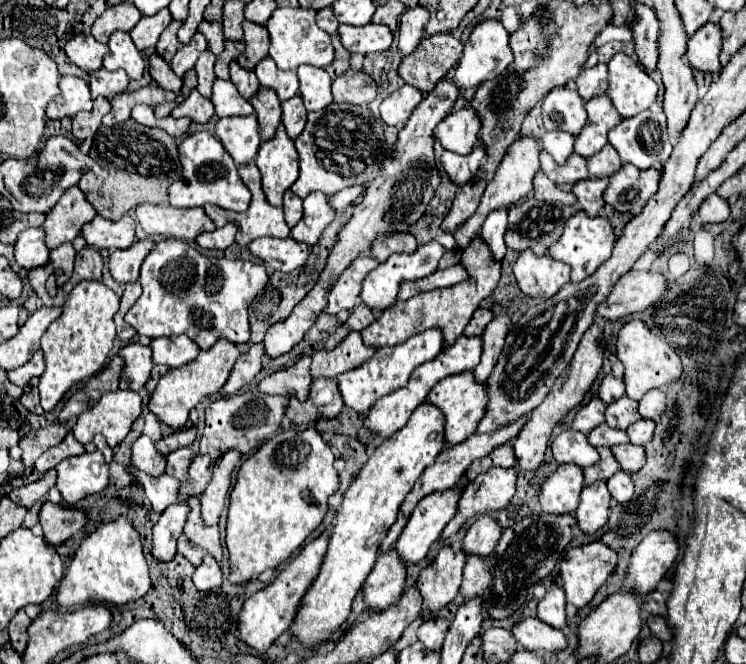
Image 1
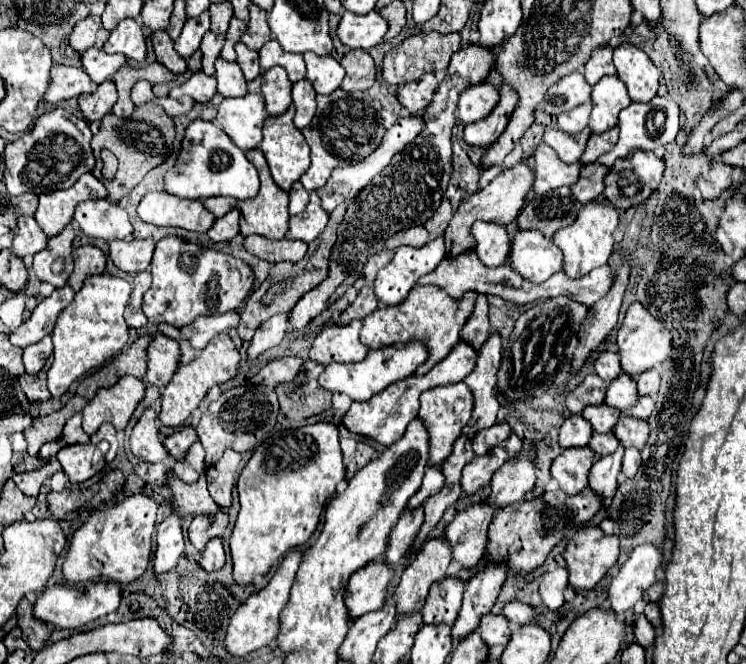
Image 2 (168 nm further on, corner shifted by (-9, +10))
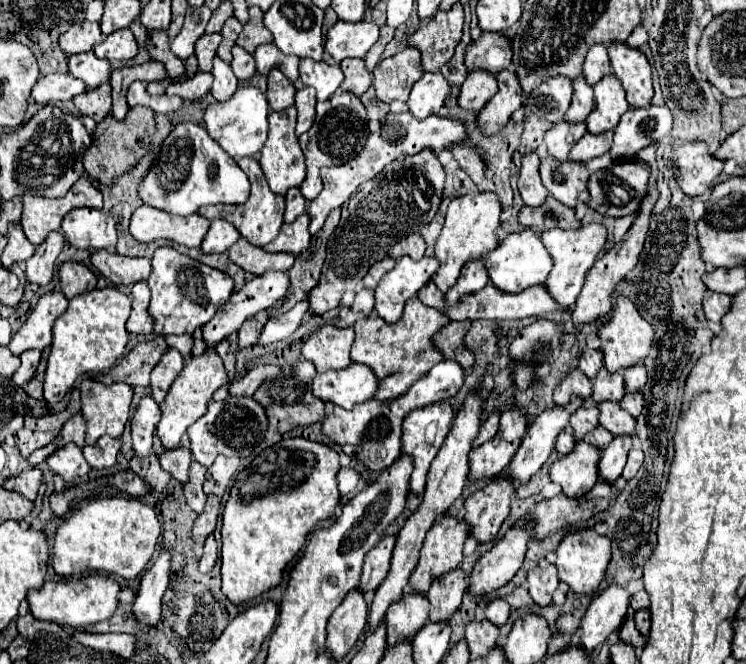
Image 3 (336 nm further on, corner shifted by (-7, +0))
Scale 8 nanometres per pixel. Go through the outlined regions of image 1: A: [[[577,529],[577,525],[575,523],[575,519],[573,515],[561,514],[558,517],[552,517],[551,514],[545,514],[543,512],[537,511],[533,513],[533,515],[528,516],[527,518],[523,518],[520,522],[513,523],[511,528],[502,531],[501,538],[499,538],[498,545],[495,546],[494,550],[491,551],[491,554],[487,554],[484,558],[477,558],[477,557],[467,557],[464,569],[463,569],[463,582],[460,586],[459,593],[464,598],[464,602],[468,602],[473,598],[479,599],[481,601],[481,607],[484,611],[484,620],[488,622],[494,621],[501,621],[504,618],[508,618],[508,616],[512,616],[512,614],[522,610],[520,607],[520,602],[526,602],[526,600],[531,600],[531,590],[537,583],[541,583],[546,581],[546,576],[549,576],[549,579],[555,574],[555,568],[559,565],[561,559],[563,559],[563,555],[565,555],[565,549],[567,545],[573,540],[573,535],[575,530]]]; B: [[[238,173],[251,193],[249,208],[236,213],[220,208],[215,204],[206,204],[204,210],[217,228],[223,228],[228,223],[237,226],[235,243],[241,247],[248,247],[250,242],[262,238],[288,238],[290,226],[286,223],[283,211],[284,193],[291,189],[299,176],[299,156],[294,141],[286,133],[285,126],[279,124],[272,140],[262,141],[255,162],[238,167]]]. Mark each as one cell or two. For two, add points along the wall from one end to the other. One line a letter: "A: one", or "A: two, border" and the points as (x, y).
A: one
B: two, border (255, 162), (255, 166), (259, 171), (260, 183), (265, 199), (274, 206), (282, 207)

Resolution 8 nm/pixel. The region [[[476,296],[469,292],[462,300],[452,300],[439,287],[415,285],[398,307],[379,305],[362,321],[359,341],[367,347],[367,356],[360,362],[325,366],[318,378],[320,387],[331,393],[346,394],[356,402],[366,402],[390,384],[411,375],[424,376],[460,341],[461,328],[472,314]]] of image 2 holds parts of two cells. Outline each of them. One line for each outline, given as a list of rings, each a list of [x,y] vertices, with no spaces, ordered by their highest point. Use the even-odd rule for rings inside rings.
[[[415,285],[398,307],[379,305],[375,312],[365,316],[359,335],[359,341],[367,349],[385,348],[394,344],[408,344],[418,341],[425,344],[428,358],[420,364],[414,376],[424,376],[435,364],[443,360],[448,352],[460,341],[459,334],[467,317],[471,316],[475,306],[476,293],[469,292],[462,300],[452,300],[445,291],[433,285]]]
[[[411,341],[408,344],[394,344],[385,348],[368,349],[367,356],[360,362],[332,363],[324,367],[318,381],[320,387],[328,392],[346,394],[356,402],[366,402],[374,394],[378,394],[399,380],[403,380],[415,372],[415,369],[428,358],[425,344]]]

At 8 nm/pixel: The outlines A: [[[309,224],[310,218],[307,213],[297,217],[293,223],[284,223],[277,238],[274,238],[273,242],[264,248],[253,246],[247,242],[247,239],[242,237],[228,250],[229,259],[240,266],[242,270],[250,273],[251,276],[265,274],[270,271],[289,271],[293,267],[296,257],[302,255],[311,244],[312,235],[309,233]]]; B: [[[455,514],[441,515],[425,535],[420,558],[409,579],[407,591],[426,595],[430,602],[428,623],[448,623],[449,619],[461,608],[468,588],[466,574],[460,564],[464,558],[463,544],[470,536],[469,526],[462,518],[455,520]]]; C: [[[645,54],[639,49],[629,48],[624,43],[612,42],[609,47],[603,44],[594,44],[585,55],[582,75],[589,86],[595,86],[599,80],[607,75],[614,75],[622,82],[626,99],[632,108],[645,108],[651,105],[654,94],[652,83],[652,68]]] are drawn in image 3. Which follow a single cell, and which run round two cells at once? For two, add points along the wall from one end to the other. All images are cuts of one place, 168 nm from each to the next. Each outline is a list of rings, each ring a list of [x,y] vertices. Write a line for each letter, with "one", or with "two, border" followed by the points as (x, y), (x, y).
A: two, border (263, 248), (271, 252), (284, 251), (293, 253), (296, 256)
B: two, border (459, 567), (457, 566), (437, 577), (430, 584), (427, 594)
C: two, border (608, 47), (607, 55), (612, 74)

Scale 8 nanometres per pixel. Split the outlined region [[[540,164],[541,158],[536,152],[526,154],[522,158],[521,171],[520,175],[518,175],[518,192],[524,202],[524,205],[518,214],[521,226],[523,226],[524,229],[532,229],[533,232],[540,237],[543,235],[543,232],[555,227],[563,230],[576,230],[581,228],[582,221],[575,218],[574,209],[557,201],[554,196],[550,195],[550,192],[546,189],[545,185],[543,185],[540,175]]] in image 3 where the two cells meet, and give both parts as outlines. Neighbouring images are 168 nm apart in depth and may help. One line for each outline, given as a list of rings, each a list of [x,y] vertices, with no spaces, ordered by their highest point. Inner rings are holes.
[[[532,152],[522,158],[521,171],[518,178],[518,192],[524,205],[530,207],[541,206],[550,192],[543,185],[540,175],[541,158]]]
[[[549,196],[541,206],[530,207],[523,205],[518,214],[519,222],[524,229],[532,229],[540,237],[551,228],[576,230],[581,228],[582,221],[575,218],[575,211],[554,196]]]

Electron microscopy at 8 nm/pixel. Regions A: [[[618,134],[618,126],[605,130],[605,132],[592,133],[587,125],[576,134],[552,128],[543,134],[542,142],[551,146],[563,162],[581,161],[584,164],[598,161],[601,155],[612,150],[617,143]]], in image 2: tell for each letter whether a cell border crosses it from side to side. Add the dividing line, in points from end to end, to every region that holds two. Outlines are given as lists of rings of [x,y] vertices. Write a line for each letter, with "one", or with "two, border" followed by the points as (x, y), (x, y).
A: two, border (591, 132), (587, 136), (586, 145), (579, 156), (580, 160)

